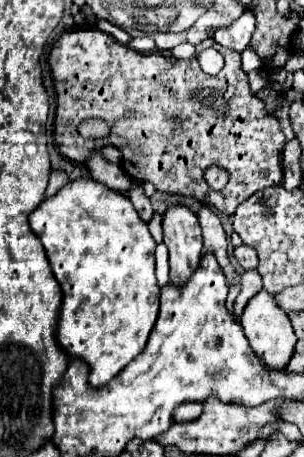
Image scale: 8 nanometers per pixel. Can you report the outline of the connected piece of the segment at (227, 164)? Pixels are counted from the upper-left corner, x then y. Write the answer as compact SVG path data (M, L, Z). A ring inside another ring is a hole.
M77 28L65 32L49 52L49 66L57 92L55 142L59 152L69 160L83 164L93 148L115 146L123 154L121 168L137 182L149 180L157 190L197 198L199 202L217 208L221 214L233 214L237 206L257 190L281 184L281 150L287 140L277 116L267 112L265 102L251 92L247 74L241 68L239 52L221 48L221 44L213 38L203 40L197 46L197 52L205 48L217 48L225 58L225 66L217 76L205 74L195 56L189 60L177 60L159 52L143 54L119 44L115 38L97 28ZM89 118L105 120L111 126L111 134L89 140L83 138L77 132L77 126ZM173 118L179 118L183 124L177 126ZM213 164L229 174L229 182L223 190L213 190L205 180L205 170Z

